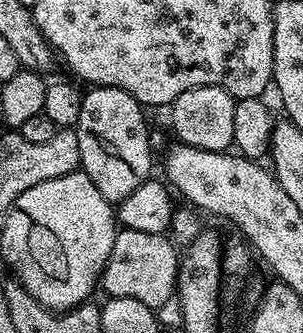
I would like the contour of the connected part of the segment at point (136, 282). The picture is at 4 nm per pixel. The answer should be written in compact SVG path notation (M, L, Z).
M118 230L111 257L101 275L100 286L105 287L105 295L118 299L127 297L143 301L143 305L158 309L174 298L179 272L179 251L176 251L165 235L143 233L142 231Z

